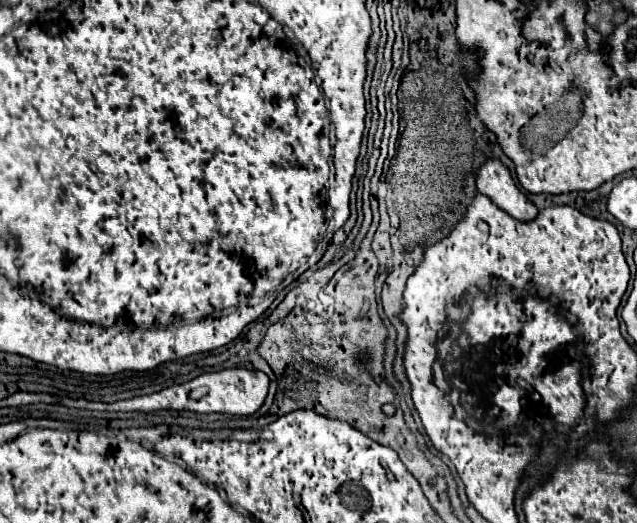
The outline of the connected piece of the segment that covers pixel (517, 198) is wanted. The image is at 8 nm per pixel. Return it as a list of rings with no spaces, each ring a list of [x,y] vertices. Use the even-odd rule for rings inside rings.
[[[489,161],[479,171],[477,189],[517,221],[523,221],[523,223],[533,221],[539,213],[537,207],[531,201],[527,201],[527,197],[517,189],[507,167],[503,167],[499,161]]]

